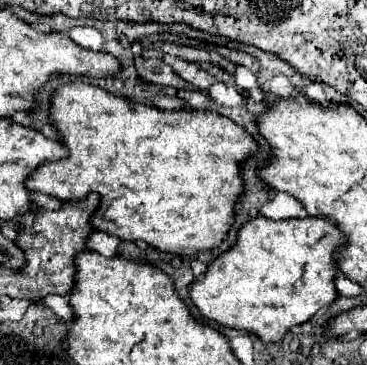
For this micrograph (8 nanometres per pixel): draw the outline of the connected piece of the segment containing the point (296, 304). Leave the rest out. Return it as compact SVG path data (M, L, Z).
M265 217L249 219L239 231L235 247L217 257L217 261L213 261L207 267L207 273L201 281L191 283L189 287L191 299L203 317L231 329L253 333L263 343L277 343L285 337L285 333L291 327L309 321L321 307L327 307L337 299L335 277L339 269L335 253L343 243L345 235L329 219L321 217L283 219L283 221L273 221Z

